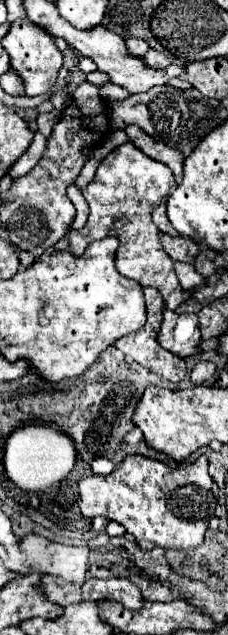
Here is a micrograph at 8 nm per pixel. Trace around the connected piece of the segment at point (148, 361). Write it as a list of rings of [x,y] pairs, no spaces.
[[[144,288],[144,298],[148,308],[148,320],[144,328],[140,328],[134,336],[120,338],[114,346],[140,366],[164,376],[170,382],[180,382],[186,376],[184,360],[172,352],[166,352],[156,340],[162,322],[164,300],[156,288]]]

